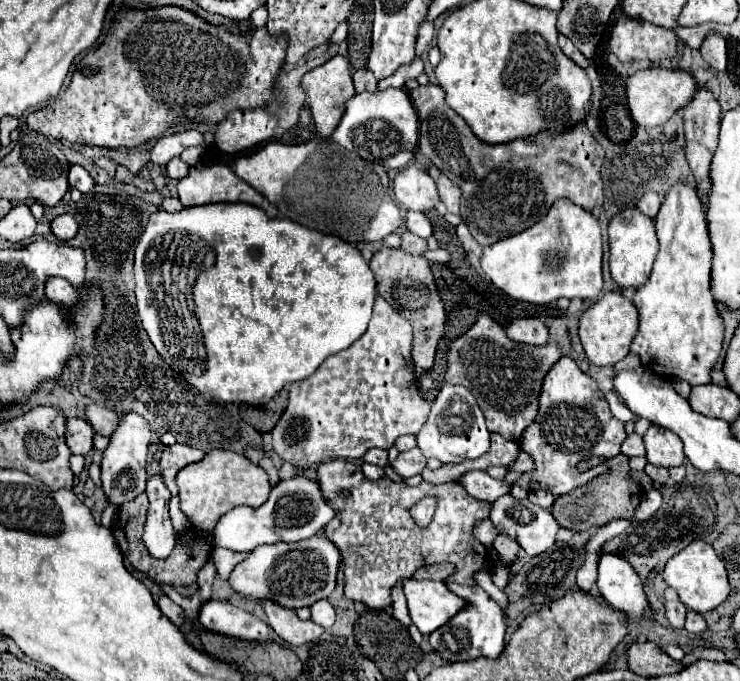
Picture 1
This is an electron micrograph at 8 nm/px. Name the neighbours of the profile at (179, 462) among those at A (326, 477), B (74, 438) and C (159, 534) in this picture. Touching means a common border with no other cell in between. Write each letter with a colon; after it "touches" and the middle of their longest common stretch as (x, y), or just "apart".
A: apart
B: apart
C: touches (164, 484)

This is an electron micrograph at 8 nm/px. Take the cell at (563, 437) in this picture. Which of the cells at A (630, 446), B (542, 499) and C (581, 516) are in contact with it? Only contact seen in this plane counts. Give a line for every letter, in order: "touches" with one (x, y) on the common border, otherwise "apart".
A: touches (622, 443)
B: touches (544, 489)
C: touches (593, 479)

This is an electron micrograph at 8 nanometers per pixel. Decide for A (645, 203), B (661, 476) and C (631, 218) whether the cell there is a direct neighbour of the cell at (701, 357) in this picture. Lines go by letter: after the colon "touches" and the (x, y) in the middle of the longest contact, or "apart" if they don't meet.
A: touches (659, 208)
B: apart
C: touches (656, 254)

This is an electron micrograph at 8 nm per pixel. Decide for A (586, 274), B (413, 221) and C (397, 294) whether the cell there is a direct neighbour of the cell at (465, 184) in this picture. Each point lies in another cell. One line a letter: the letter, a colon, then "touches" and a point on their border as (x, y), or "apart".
A: touches (541, 219)
B: apart
C: apart

